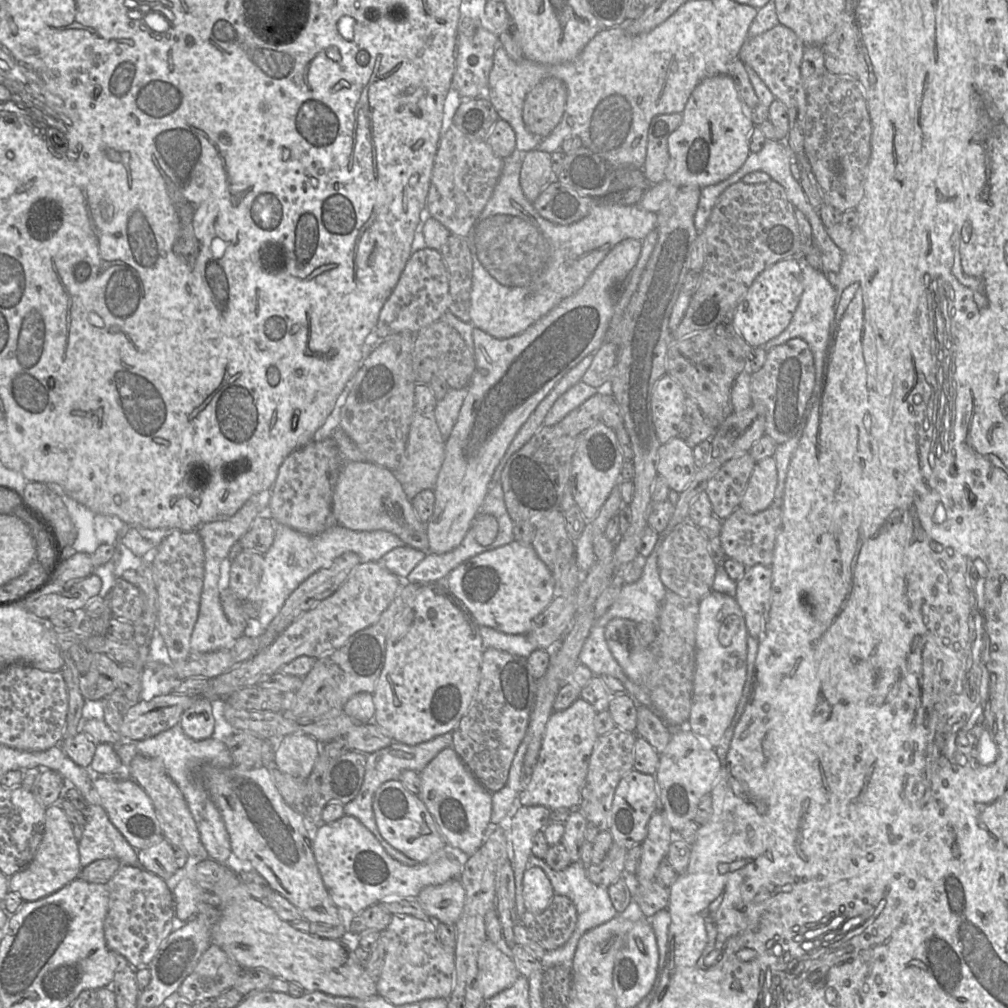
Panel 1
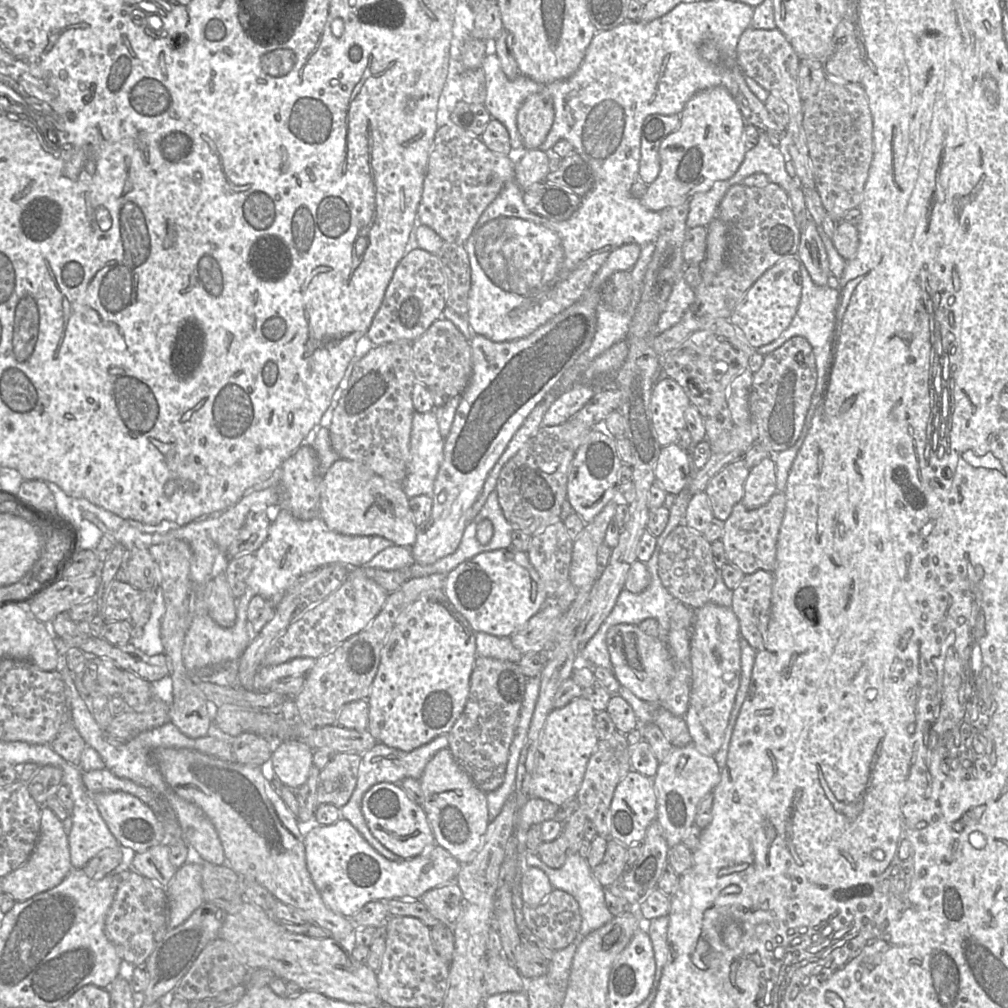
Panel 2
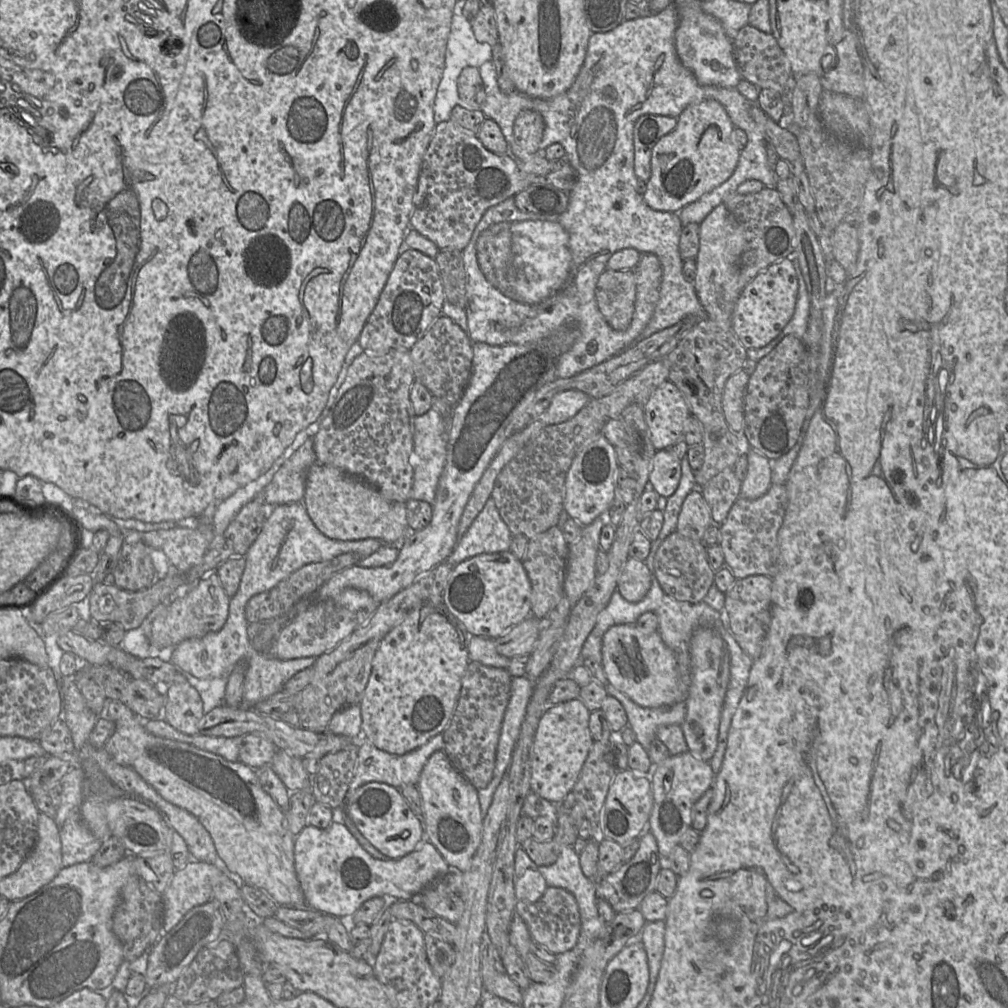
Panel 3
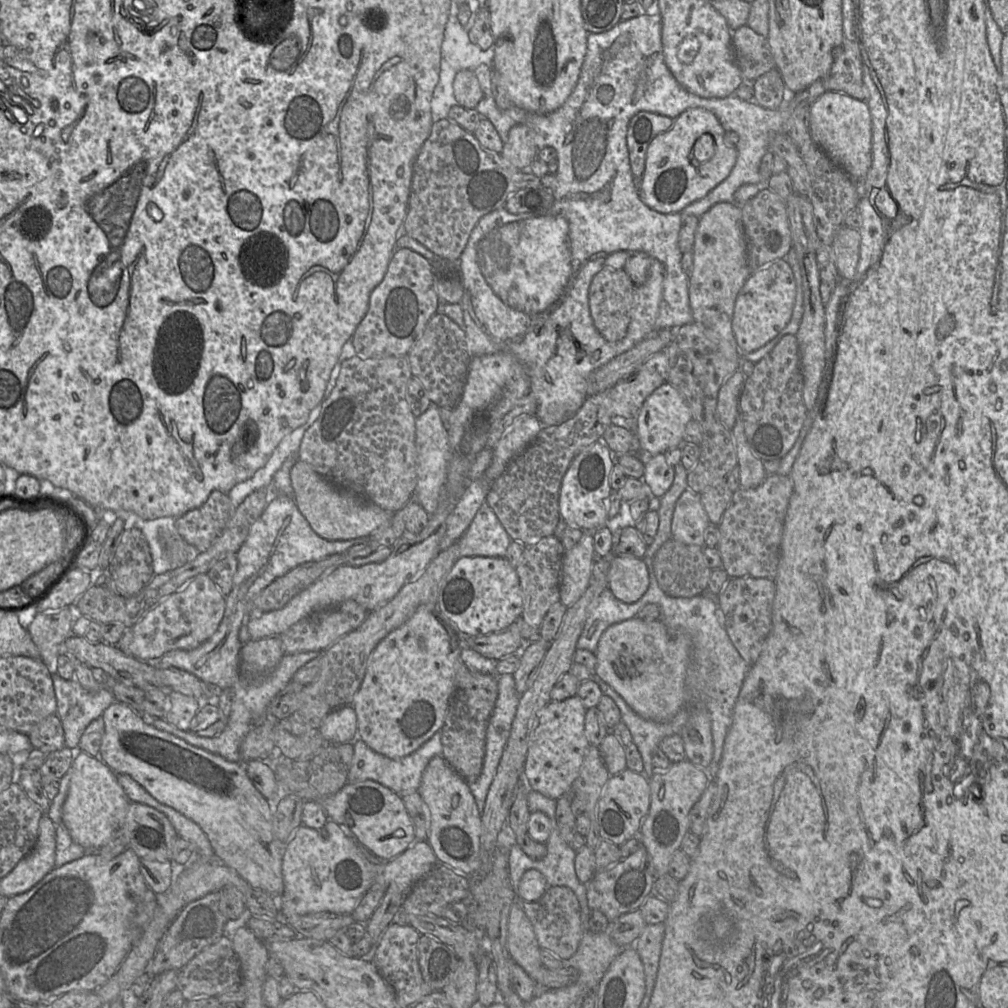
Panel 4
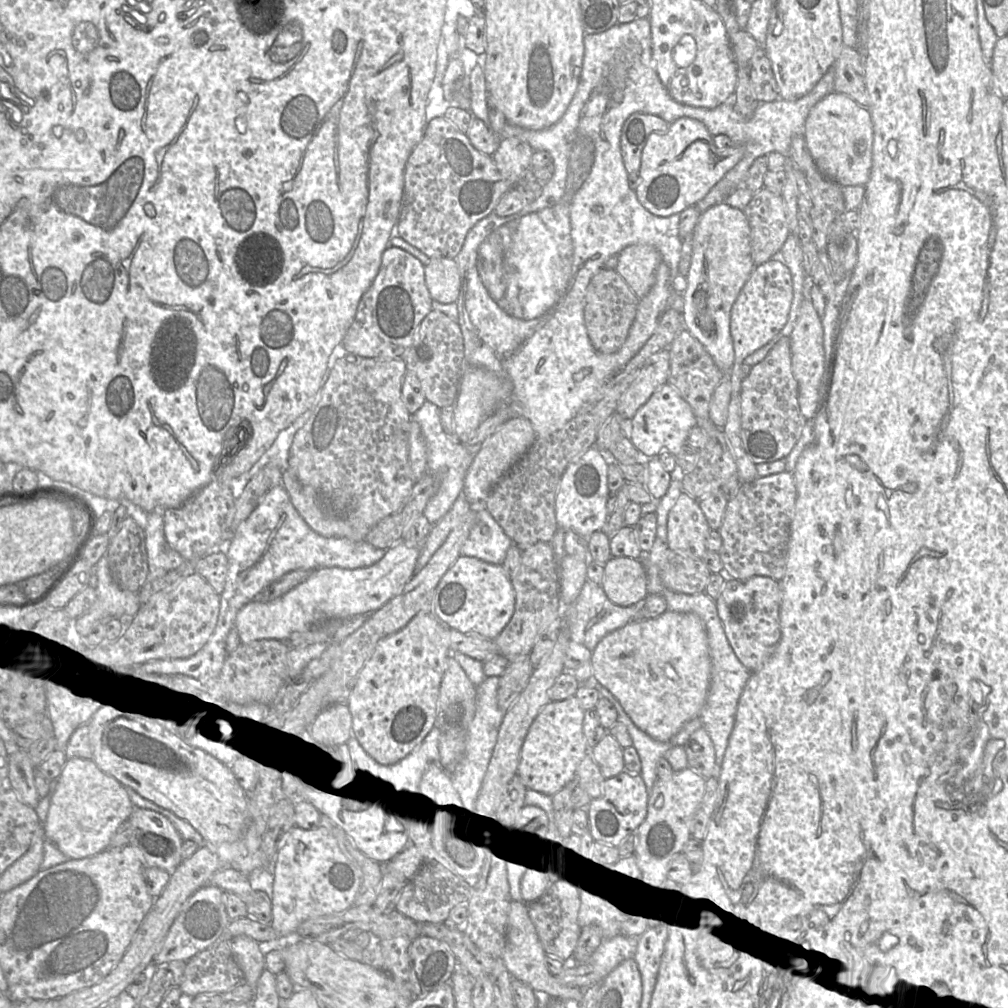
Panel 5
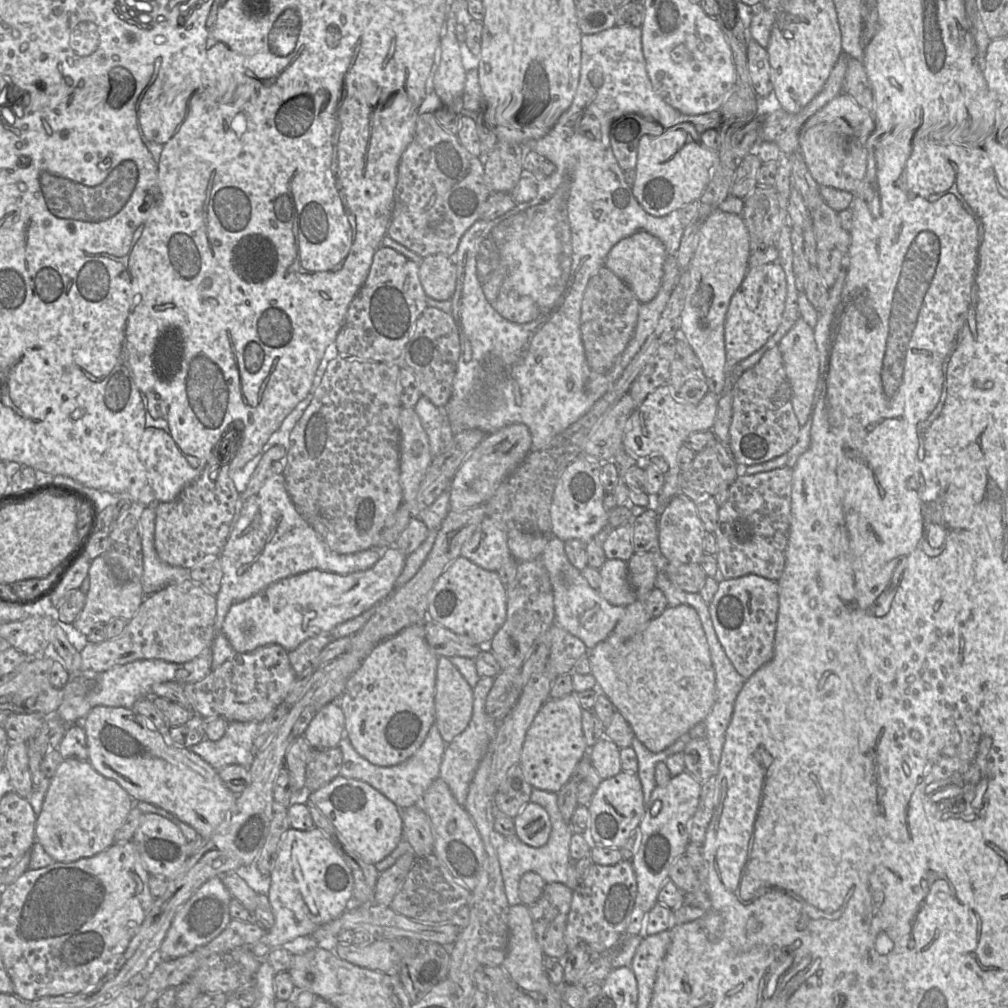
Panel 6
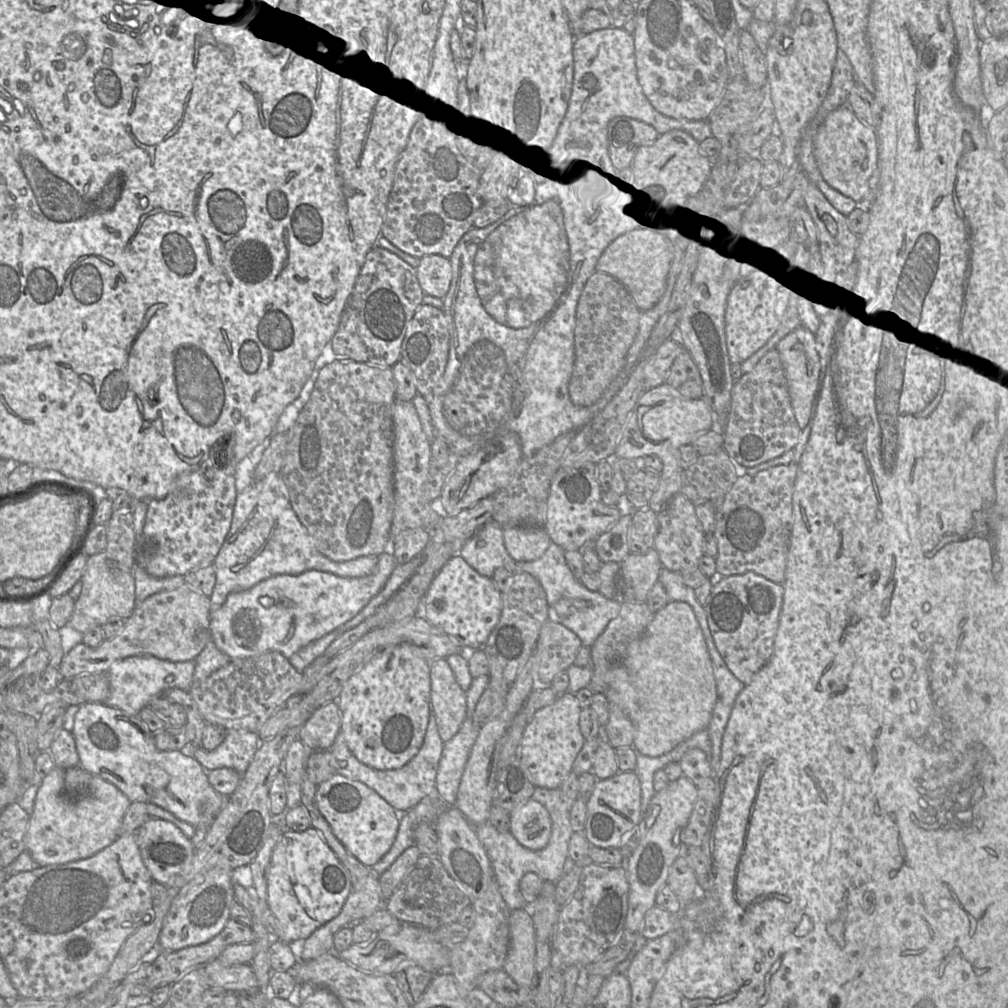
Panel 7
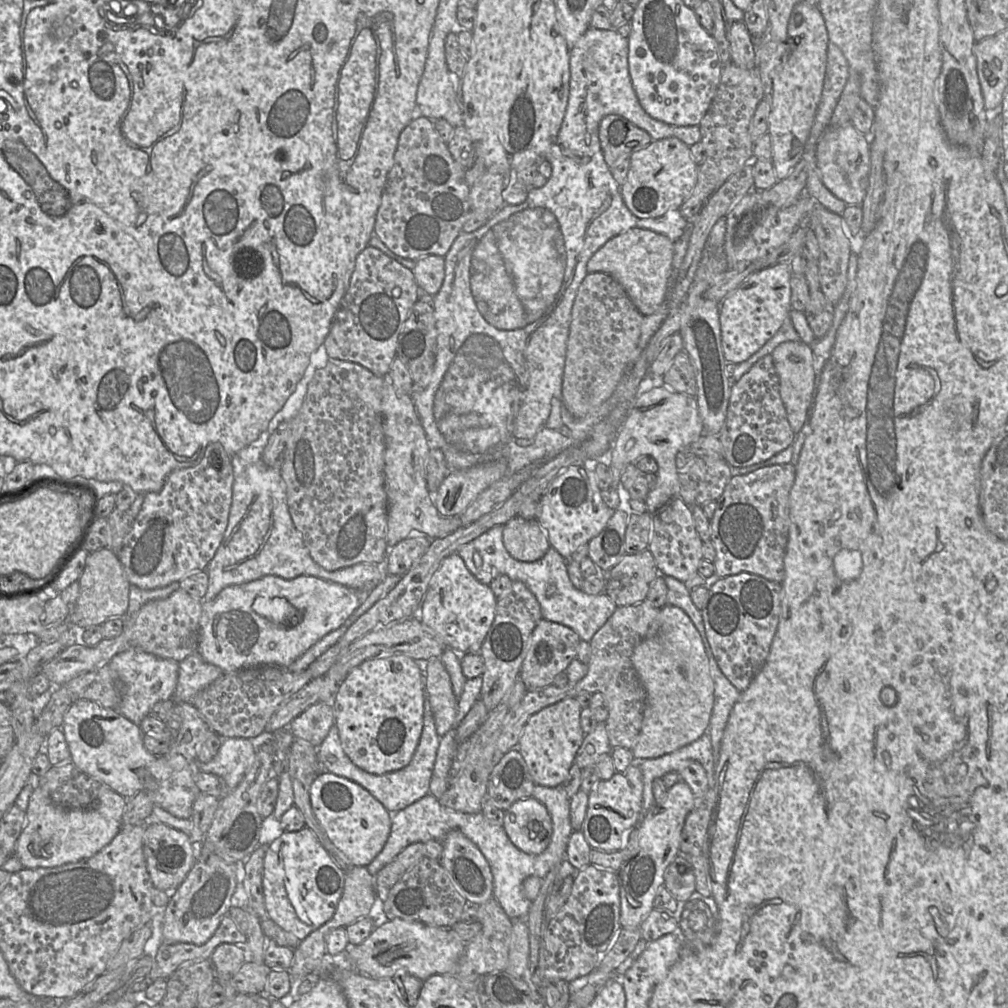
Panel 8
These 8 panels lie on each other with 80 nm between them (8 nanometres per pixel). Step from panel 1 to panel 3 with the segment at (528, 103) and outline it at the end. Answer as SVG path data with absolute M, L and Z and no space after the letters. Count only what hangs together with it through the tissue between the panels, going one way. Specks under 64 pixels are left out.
M524 110L517 116L513 126L513 143L509 153L518 161L541 153L539 144L544 132L543 116L532 110Z

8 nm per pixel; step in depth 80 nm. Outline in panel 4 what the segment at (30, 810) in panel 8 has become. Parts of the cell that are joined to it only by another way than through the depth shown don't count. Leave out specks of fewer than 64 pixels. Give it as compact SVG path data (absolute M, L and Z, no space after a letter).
M80 752L70 768L70 785L62 808L62 824L73 841L88 852L97 852L122 826L131 801L114 773L101 759Z

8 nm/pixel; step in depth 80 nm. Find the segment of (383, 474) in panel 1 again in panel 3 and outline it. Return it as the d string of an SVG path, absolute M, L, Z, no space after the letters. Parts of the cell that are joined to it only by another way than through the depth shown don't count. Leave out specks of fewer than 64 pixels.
M314 463L308 468L302 503L317 529L331 539L374 538L383 545L398 545L409 533L405 503L386 500L364 480L330 465Z

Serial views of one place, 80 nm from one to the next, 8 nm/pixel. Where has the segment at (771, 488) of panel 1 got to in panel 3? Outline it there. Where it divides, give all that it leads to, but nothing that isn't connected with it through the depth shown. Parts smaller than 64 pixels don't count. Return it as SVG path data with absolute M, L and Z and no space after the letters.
M751 447L746 452L748 469L740 496L749 500L763 496L772 485L772 462Z

